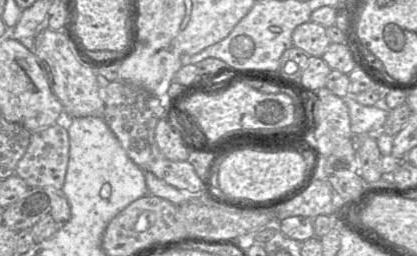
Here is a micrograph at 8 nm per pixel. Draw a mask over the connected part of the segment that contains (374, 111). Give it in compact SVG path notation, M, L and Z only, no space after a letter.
M347 96L344 99L349 112L352 137L374 135L381 131L381 128L387 119L388 111L390 110L386 105L375 104L372 106L365 106L358 103L354 96Z

